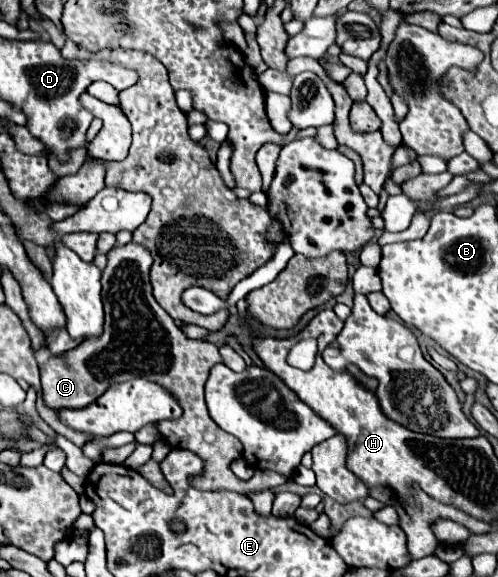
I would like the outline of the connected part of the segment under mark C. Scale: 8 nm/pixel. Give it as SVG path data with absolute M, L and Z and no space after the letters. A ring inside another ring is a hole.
M118 245L108 253L108 265L102 271L106 319L104 331L100 339L86 339L66 357L50 357L44 365L40 365L44 405L54 411L82 409L94 403L110 385L144 377L166 387L184 409L182 417L176 421L158 421L158 431L172 447L188 449L204 461L202 477L191 479L195 488L204 491L228 489L248 495L262 491L264 487L268 489L286 483L284 477L280 477L280 481L266 481L266 485L260 485L260 479L240 481L230 471L230 463L242 455L242 447L234 435L224 433L220 427L216 427L216 423L212 423L212 419L208 419L204 403L204 383L208 379L208 371L216 363L224 361L216 345L188 339L176 327L174 319L168 317L166 311L156 303L150 285L150 265L152 257L144 245Z

